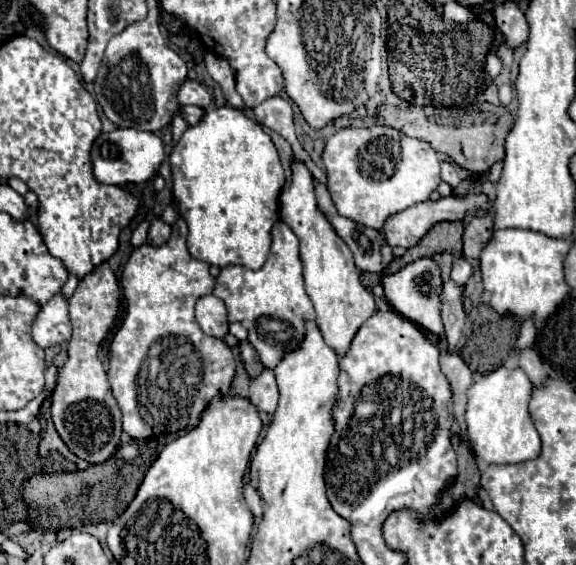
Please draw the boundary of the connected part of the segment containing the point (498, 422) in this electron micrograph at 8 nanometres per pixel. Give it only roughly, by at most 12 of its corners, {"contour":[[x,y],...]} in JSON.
{"contour":[[499,367],[471,385],[467,437],[487,465],[537,459],[533,385]]}

